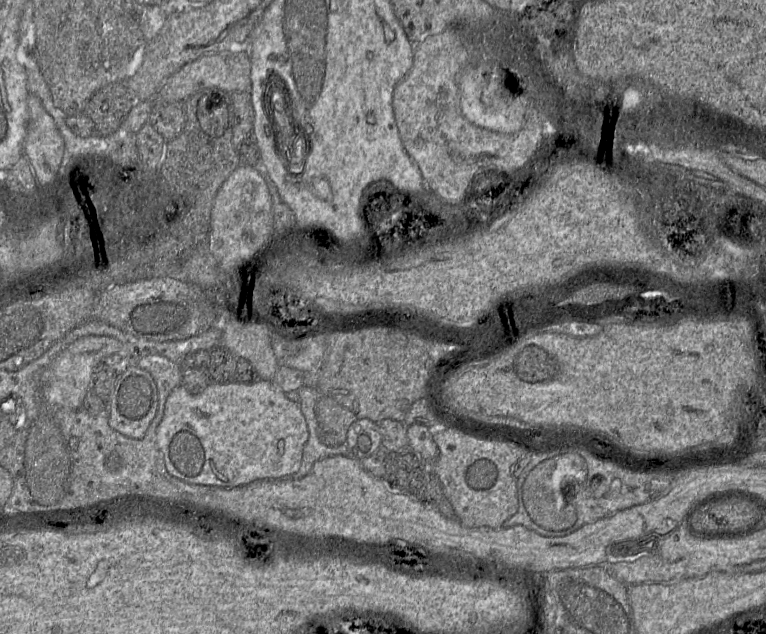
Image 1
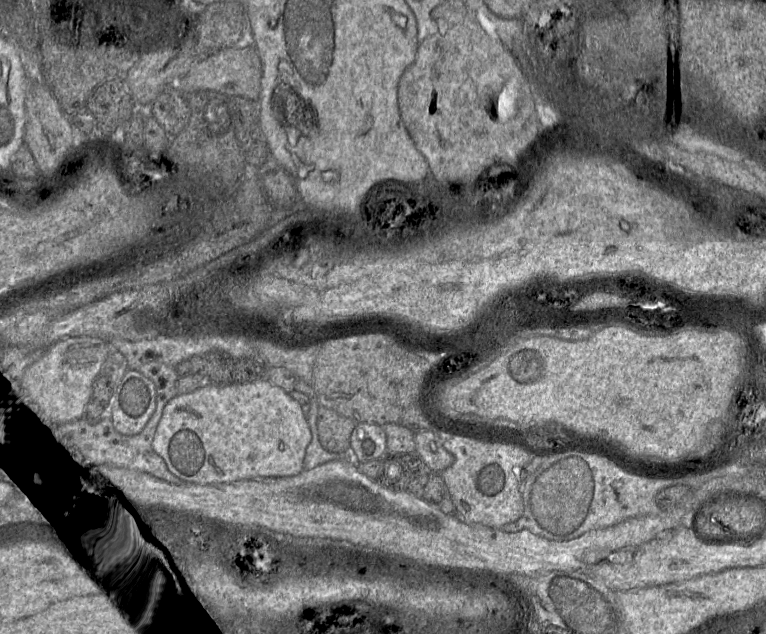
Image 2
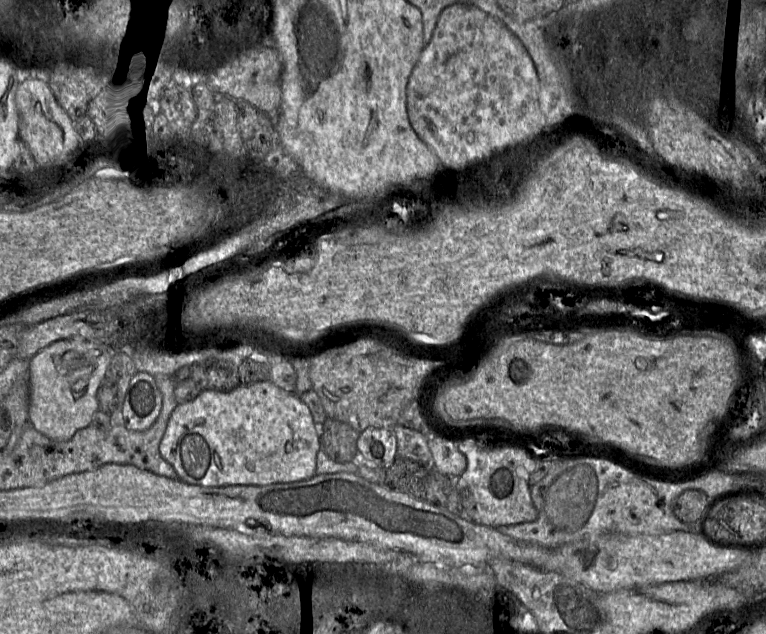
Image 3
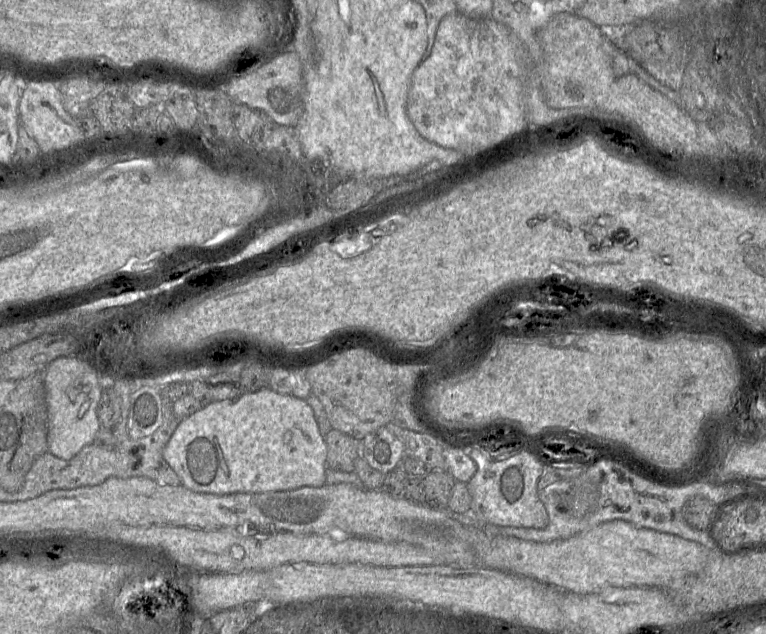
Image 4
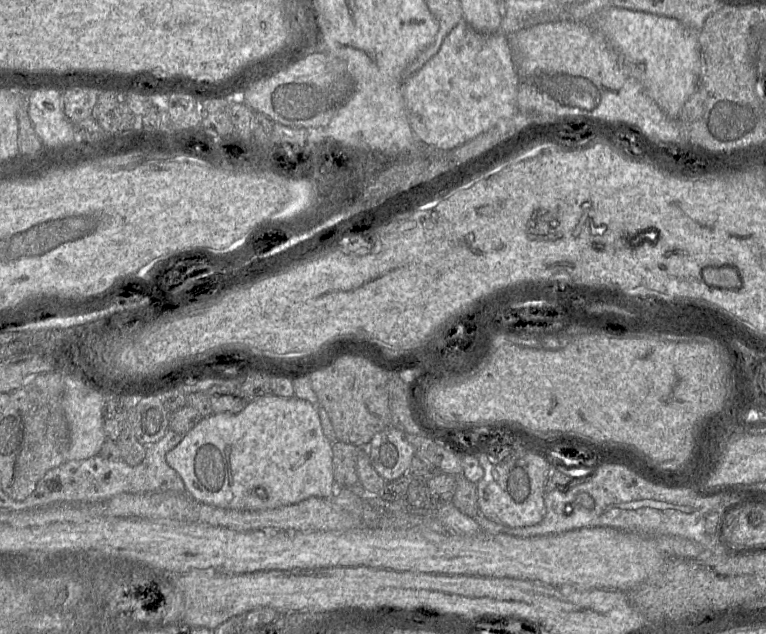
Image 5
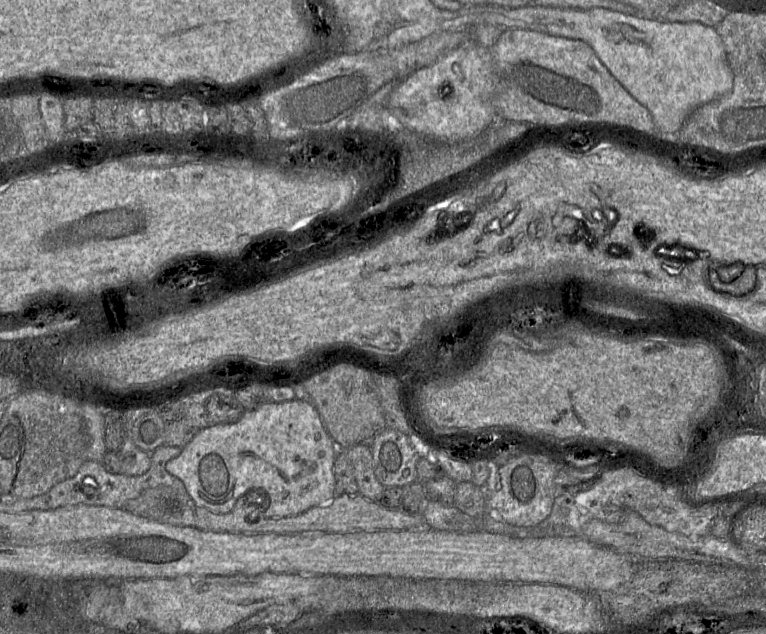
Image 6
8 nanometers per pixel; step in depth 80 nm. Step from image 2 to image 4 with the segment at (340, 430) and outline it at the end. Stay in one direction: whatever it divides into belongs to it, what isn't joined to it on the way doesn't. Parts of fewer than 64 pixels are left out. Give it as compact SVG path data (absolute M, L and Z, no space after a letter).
M332 428L325 436L327 467L342 472L353 472L356 460L362 456L362 440L357 440Z

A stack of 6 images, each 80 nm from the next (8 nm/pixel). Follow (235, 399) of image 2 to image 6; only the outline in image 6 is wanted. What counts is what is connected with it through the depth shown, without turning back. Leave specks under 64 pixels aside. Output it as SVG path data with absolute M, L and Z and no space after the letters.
M295 398L281 403L265 403L245 411L236 422L215 424L199 430L181 453L166 463L166 469L183 482L188 495L197 505L215 514L231 512L237 500L250 492L250 495L266 495L269 499L264 517L284 518L327 504L335 498L333 466L336 456L335 442L316 407Z

